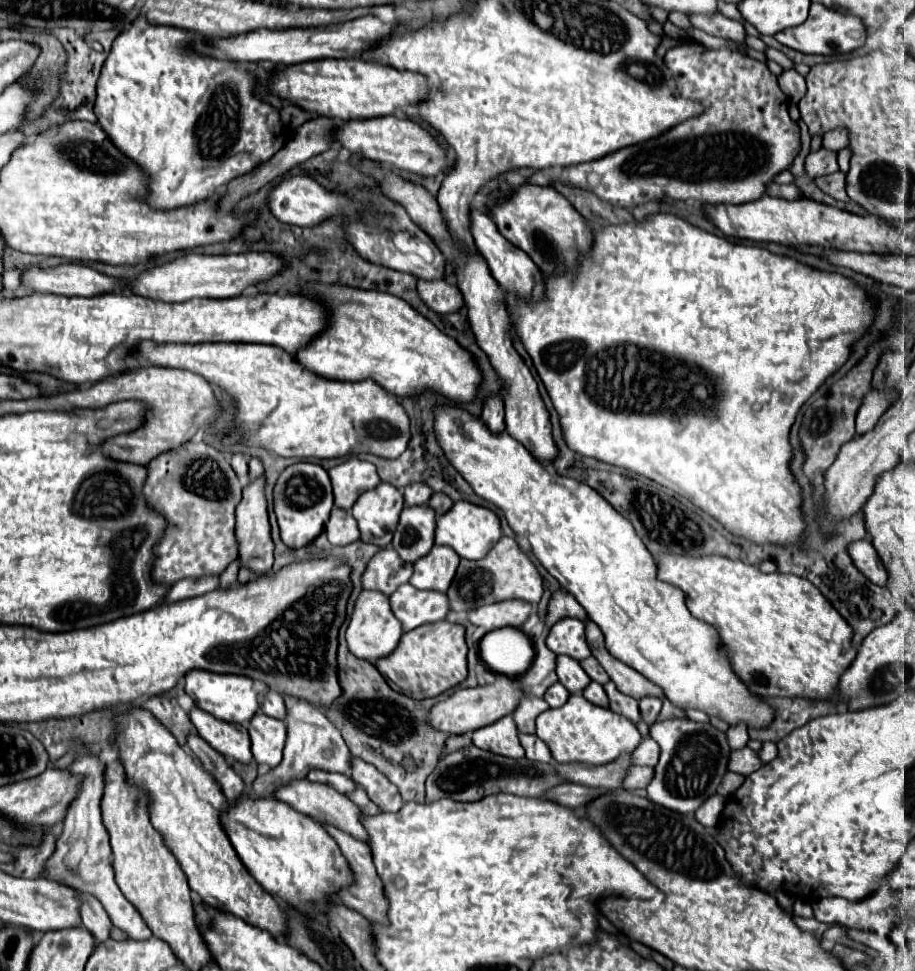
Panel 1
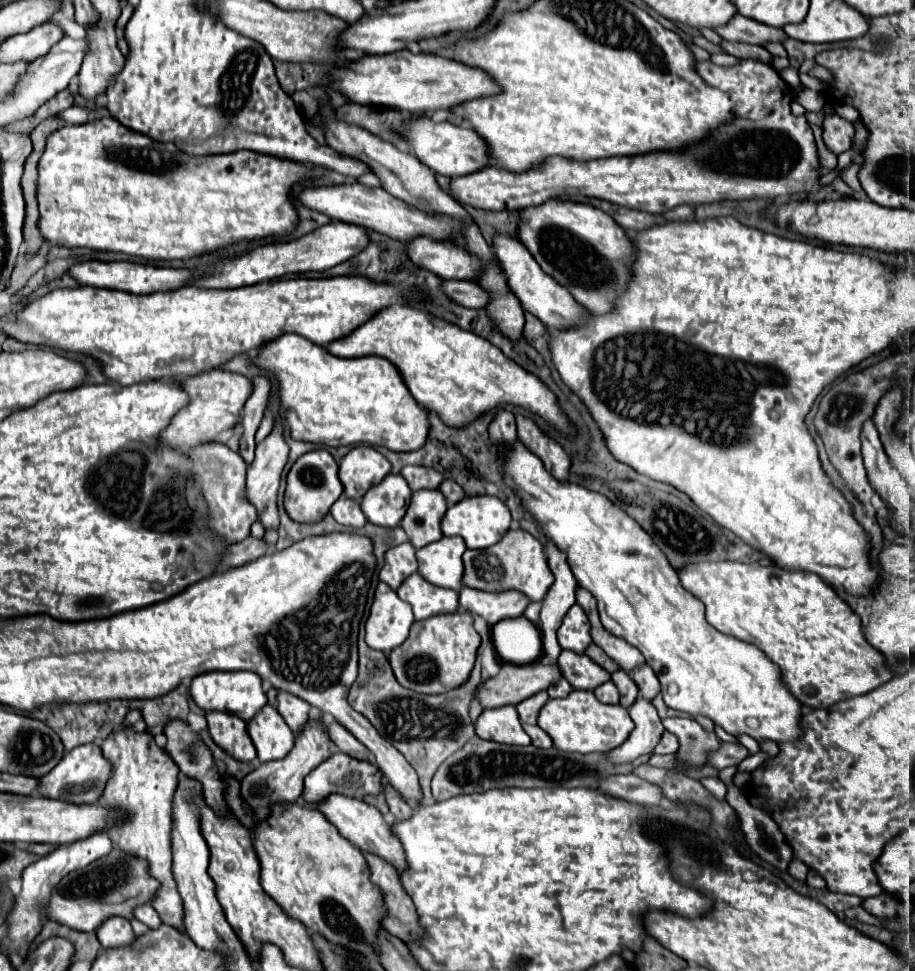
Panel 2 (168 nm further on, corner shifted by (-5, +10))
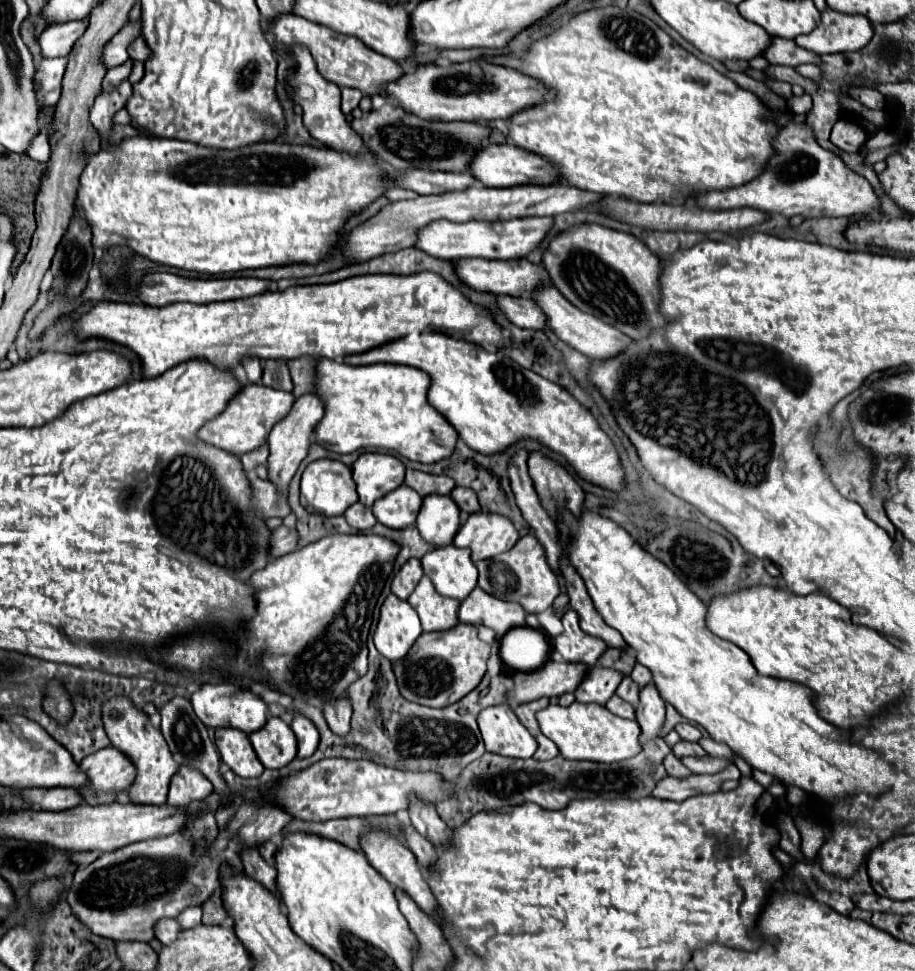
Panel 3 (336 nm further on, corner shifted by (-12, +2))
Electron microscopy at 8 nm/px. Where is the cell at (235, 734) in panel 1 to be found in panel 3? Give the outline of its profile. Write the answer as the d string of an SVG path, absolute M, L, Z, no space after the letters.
M217 728L215 746L221 754L221 760L231 766L231 770L241 778L257 778L263 774L263 766L251 748L249 736L235 728Z

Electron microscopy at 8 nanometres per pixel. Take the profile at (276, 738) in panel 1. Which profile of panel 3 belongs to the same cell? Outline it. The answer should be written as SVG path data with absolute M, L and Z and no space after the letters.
M269 718L261 730L249 734L249 740L265 768L283 768L297 756L297 738L281 718Z

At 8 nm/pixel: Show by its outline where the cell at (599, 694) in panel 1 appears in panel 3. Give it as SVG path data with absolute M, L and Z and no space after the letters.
M613 694L611 698L609 698L609 702L605 704L605 708L609 708L613 714L617 714L617 716L621 716L621 718L635 718L635 708L629 704L629 702L625 702L623 698L619 698L617 694Z

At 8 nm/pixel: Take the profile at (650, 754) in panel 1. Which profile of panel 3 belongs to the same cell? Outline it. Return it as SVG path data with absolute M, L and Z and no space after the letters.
M677 742L673 746L673 754L677 758L683 758L683 756L705 756L705 750L697 744L697 742Z

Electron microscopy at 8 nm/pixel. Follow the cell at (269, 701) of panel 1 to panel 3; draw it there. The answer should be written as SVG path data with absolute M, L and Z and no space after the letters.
M293 712L293 720L291 720L291 728L297 736L297 742L299 742L299 752L297 756L299 758L307 758L311 756L315 750L317 750L317 744L319 744L319 732L315 728L315 724L303 716L301 712Z

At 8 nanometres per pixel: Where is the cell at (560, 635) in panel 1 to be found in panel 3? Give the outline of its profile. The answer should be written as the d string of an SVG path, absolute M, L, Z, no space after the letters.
M567 610L561 618L563 622L563 634L555 638L555 650L567 660L567 662L581 662L587 666L597 664L603 650L607 650L607 644L595 636L589 636L579 626L579 616L573 610Z

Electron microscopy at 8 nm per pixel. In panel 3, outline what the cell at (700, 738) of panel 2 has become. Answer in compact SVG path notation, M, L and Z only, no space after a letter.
M677 724L677 726L675 726L675 732L677 732L683 740L689 740L689 742L697 742L697 740L701 738L701 732L699 732L695 726L691 726L691 724Z

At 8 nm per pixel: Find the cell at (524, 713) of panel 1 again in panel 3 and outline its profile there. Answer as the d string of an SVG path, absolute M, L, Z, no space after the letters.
M541 698L541 700L533 700L533 702L527 702L527 704L521 704L521 706L515 708L517 718L521 720L523 726L527 726L527 730L529 730L533 736L539 734L539 726L537 726L535 714L537 714L539 710L547 708L547 706L549 706L549 698Z

